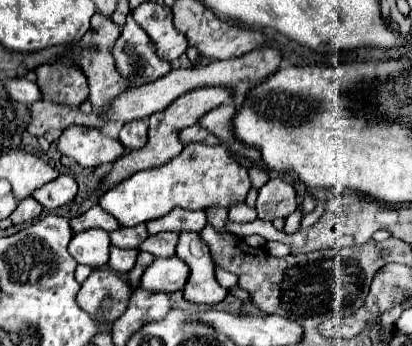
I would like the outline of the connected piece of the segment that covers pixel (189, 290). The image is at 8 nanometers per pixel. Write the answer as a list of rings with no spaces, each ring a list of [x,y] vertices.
[[[180,233],[176,255],[190,267],[190,279],[182,289],[186,301],[196,305],[216,305],[224,301],[228,289],[216,281],[210,249],[198,233]]]

